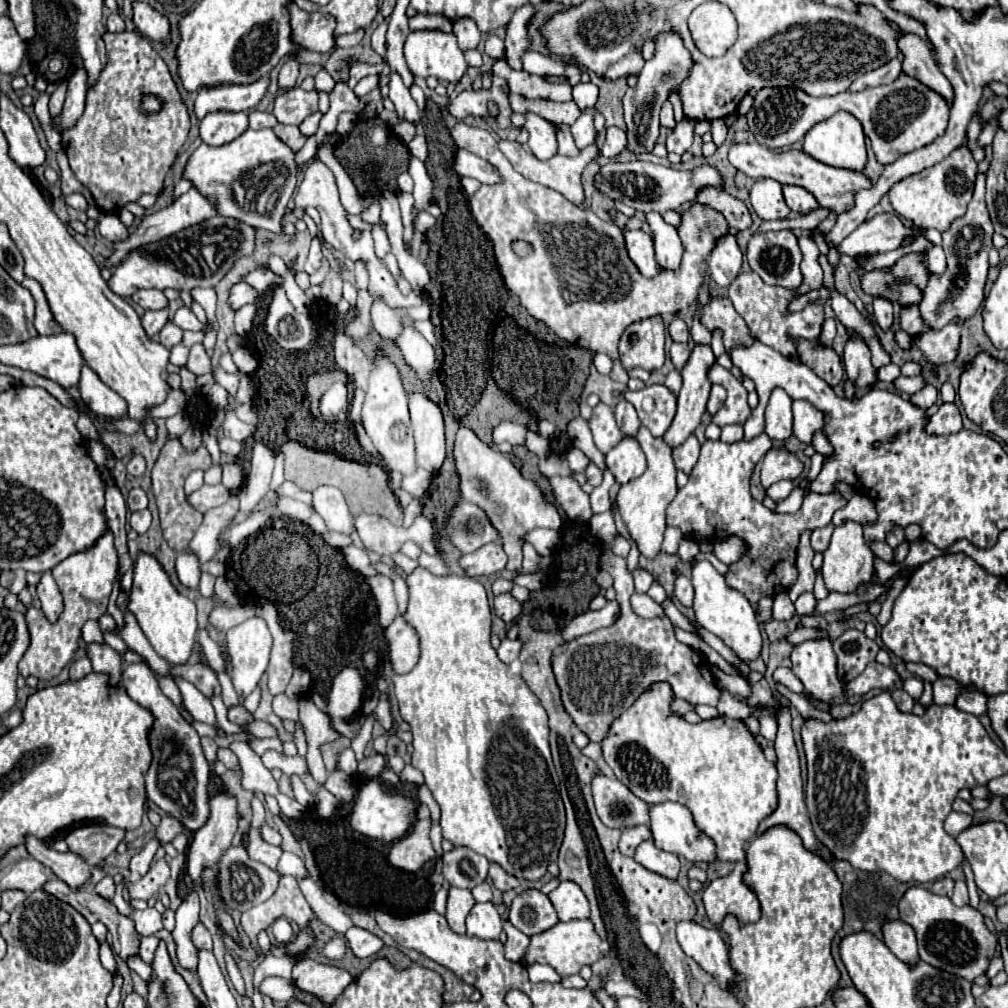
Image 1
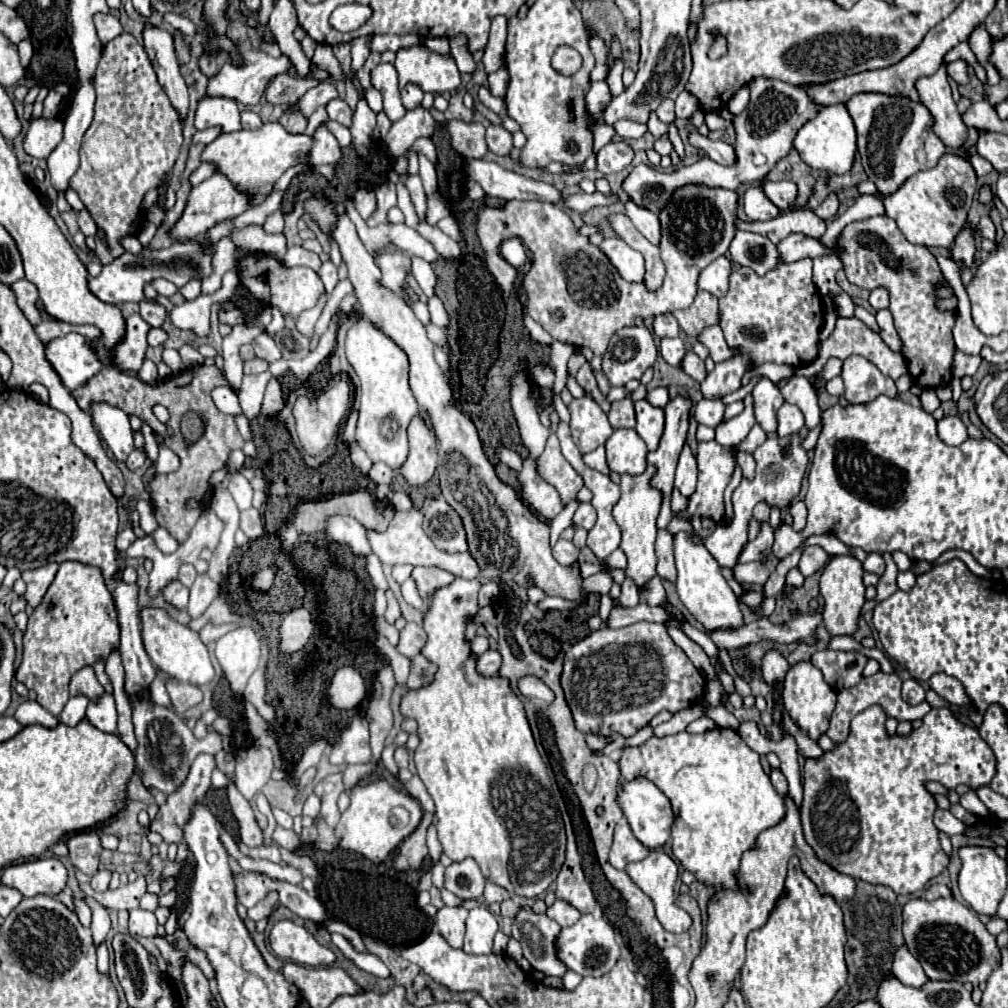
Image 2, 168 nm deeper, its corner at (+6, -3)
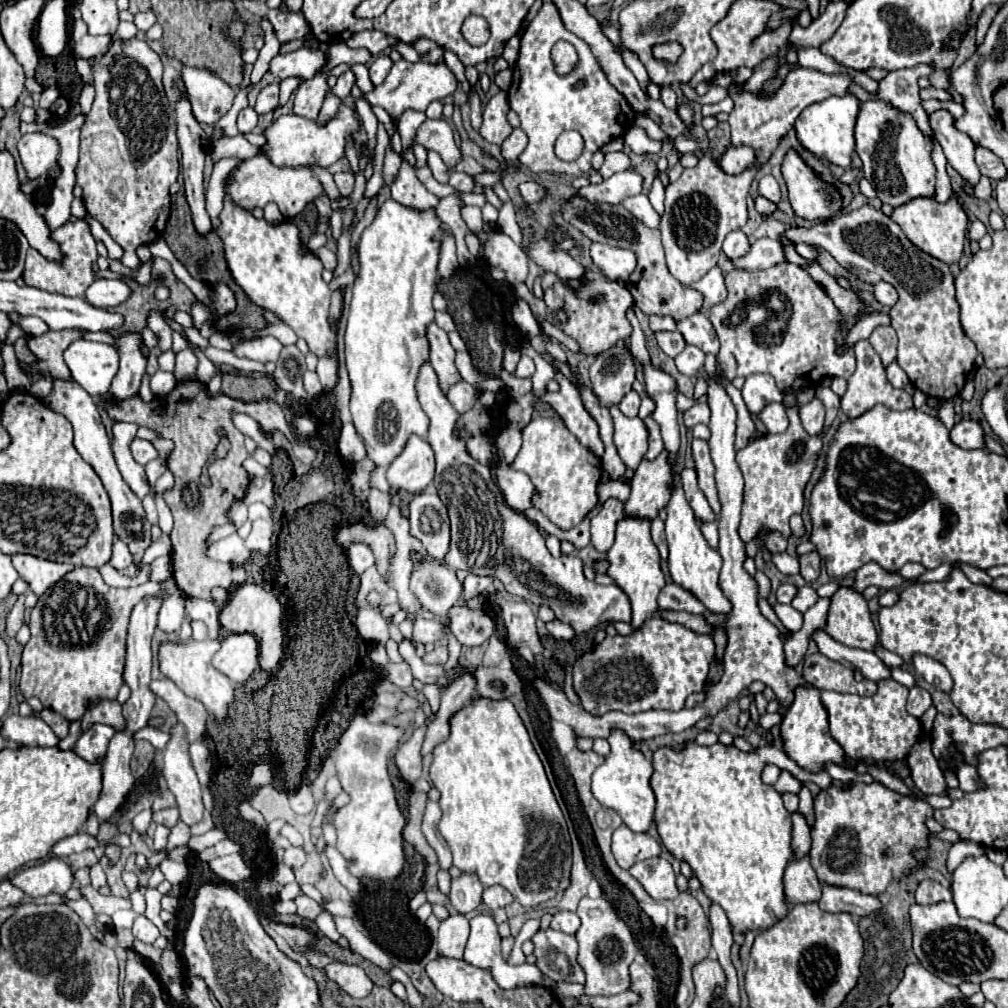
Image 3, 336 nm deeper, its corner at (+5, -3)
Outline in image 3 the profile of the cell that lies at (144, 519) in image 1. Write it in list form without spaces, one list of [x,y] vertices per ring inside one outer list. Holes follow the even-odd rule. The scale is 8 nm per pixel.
[[[115,538],[113,540],[113,558],[111,558],[111,566],[117,568],[117,570],[125,570],[127,566],[133,564],[133,556],[129,552],[129,546],[121,540],[121,538]]]

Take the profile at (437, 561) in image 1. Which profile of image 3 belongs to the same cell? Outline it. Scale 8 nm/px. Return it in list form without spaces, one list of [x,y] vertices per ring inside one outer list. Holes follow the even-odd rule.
[[[423,562],[413,570],[411,592],[427,610],[443,616],[461,600],[463,586],[457,580],[453,568],[439,562]]]

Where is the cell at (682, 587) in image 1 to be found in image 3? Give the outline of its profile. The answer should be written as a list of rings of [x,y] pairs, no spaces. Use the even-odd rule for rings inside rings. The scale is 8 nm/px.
[[[659,518],[653,520],[651,524],[651,536],[653,536],[653,542],[661,554],[661,560],[667,560],[667,542],[665,542],[665,530],[663,530],[663,522]]]

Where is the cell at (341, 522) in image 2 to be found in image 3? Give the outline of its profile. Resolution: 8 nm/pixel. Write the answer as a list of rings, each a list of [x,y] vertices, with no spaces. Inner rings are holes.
[[[353,542],[345,550],[347,550],[347,556],[349,556],[349,564],[357,574],[363,574],[369,566],[375,564],[371,548],[363,542]]]

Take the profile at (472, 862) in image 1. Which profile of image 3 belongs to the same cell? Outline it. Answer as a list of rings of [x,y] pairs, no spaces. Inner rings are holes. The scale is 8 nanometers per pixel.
[[[463,872],[459,878],[451,880],[451,892],[449,892],[451,906],[459,914],[467,914],[481,904],[481,892],[483,892],[483,886],[479,878],[475,874]]]

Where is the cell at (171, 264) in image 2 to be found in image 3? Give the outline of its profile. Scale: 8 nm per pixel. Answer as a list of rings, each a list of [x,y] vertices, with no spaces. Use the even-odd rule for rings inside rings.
[[[95,278],[93,284],[85,292],[85,298],[89,304],[97,308],[111,308],[111,306],[119,306],[125,300],[129,300],[131,292],[133,290],[123,280]]]

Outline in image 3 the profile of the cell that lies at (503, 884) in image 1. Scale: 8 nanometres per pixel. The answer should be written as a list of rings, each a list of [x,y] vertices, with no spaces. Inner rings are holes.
[[[491,886],[491,888],[485,888],[483,892],[483,902],[495,910],[495,908],[501,908],[501,906],[507,906],[513,902],[513,896],[503,888],[503,886]]]

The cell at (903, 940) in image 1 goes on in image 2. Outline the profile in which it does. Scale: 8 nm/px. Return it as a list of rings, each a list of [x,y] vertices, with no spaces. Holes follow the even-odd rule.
[[[906,946],[898,948],[896,956],[894,956],[894,976],[904,984],[904,986],[912,986],[912,988],[922,988],[930,978],[924,974],[920,962],[908,952]]]

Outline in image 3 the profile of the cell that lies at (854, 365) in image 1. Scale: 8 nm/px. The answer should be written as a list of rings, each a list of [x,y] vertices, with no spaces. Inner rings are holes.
[[[859,340],[855,344],[855,358],[857,358],[857,368],[851,374],[851,378],[847,380],[849,386],[847,386],[845,396],[841,398],[841,408],[847,414],[847,418],[857,418],[859,414],[871,410],[877,404],[885,404],[887,408],[893,408],[893,410],[909,410],[909,408],[913,408],[911,396],[905,390],[897,390],[897,388],[891,386],[891,382],[887,382],[881,358],[879,358],[879,354],[873,350],[873,346],[867,340]]]

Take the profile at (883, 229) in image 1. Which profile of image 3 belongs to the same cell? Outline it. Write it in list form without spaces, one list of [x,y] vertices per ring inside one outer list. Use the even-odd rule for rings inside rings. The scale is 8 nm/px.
[[[761,238],[751,246],[751,254],[747,254],[747,258],[737,258],[737,260],[733,260],[733,264],[735,264],[735,268],[743,268],[743,270],[771,268],[775,264],[787,262],[785,246],[787,244],[781,240]]]

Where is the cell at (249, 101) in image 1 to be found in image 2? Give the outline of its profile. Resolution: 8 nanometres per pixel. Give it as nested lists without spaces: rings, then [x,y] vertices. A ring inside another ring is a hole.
[[[242,44],[242,62],[238,66],[234,66],[232,62],[226,62],[222,66],[222,70],[210,78],[208,82],[208,96],[226,96],[226,98],[234,98],[246,106],[250,104],[258,104],[262,94],[264,94],[264,88],[266,84],[276,76],[276,74],[284,74],[288,72],[288,68],[292,66],[290,58],[286,54],[278,56],[278,58],[272,58],[264,52],[260,52],[258,48],[252,48],[248,44]]]

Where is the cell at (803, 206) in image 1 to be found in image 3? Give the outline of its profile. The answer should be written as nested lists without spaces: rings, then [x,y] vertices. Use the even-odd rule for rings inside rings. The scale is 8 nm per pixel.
[[[769,174],[769,176],[763,176],[763,178],[759,180],[759,194],[761,194],[763,198],[779,204],[779,200],[781,200],[779,184],[777,184],[777,180],[775,180],[771,174]]]

